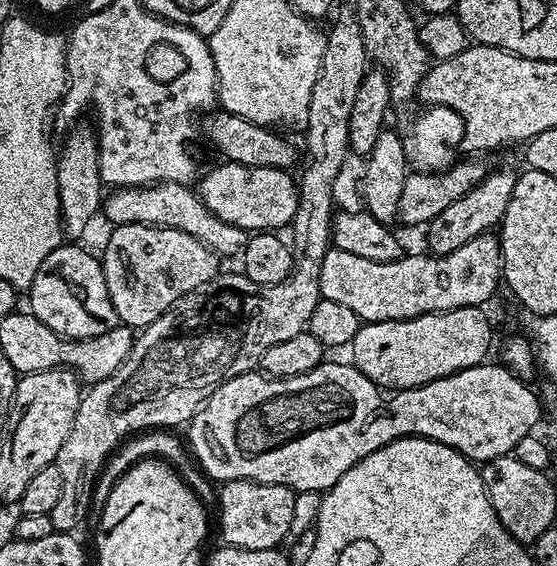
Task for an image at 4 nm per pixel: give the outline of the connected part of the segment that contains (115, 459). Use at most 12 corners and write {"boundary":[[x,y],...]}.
{"boundary":[[170,428],[138,432],[102,465],[90,514],[100,516],[112,488],[137,462],[158,458],[207,508],[219,487]]}

